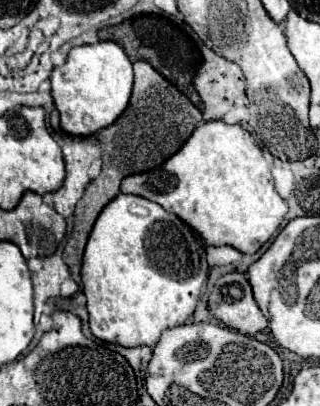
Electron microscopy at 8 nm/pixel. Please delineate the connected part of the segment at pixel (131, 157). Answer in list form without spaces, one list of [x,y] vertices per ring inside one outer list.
[[[143,60],[135,62],[133,70],[135,70],[135,84],[129,106],[111,126],[93,134],[103,150],[103,170],[87,186],[83,198],[75,206],[75,226],[71,240],[65,246],[65,258],[63,258],[71,270],[71,276],[77,282],[89,232],[99,212],[119,194],[121,180],[129,174],[139,174],[161,166],[169,156],[173,156],[183,146],[183,142],[191,136],[197,124],[201,124],[201,112],[193,106],[193,102],[185,94],[181,94],[173,84],[169,84],[159,72],[155,72],[149,62]]]

